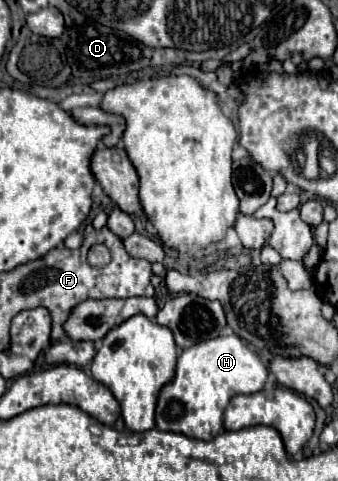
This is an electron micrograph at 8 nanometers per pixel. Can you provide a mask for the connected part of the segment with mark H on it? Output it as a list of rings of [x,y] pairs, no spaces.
[[[237,335],[200,341],[180,353],[174,381],[160,391],[156,405],[156,427],[160,431],[210,441],[222,431],[222,413],[230,399],[240,393],[250,395],[262,391],[266,379],[266,365],[258,353]]]

